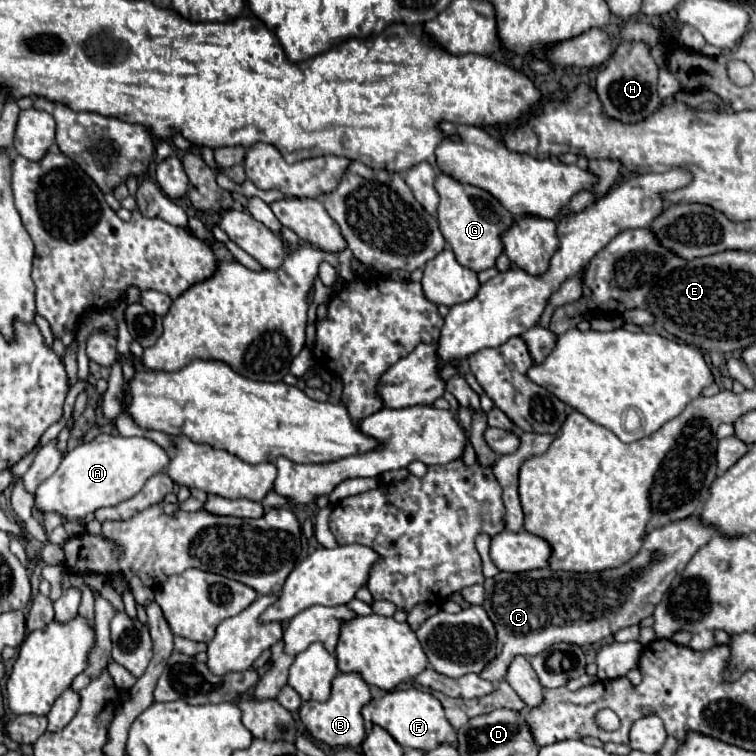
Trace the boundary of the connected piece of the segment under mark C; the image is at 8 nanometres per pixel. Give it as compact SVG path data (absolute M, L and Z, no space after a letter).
M695 513L687 519L653 529L645 537L643 549L615 569L605 569L601 573L569 573L545 567L527 573L497 573L495 577L485 579L483 609L495 625L499 653L479 675L497 683L505 679L507 669L517 655L531 659L561 641L591 645L609 639L623 627L637 625L641 619L653 615L655 605L659 605L675 575L685 569L691 557L707 545L717 531L715 525L703 523Z

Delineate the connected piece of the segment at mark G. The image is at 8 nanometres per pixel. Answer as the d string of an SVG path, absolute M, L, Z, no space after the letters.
M447 173L437 175L435 189L441 197L441 203L437 209L439 229L445 237L445 241L451 245L457 261L463 267L469 267L477 273L493 267L495 259L503 251L501 233L515 221L515 217L491 193L487 193L475 185L455 181Z

